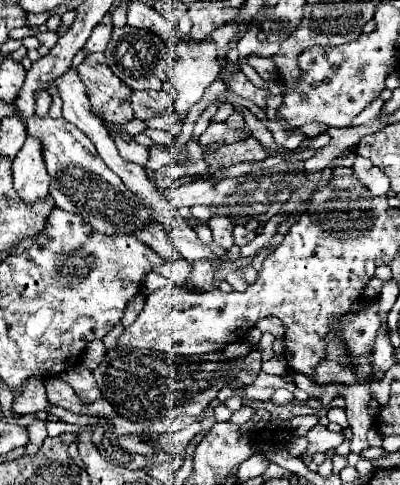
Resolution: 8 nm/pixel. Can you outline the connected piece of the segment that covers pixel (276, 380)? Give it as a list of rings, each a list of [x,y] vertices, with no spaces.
[[[260,372],[258,378],[246,386],[246,396],[248,398],[254,398],[254,400],[270,400],[270,396],[274,394],[274,390],[278,388],[286,388],[290,392],[296,390],[296,384],[294,382],[286,382],[284,376],[272,376],[272,374],[266,374],[266,372]]]

